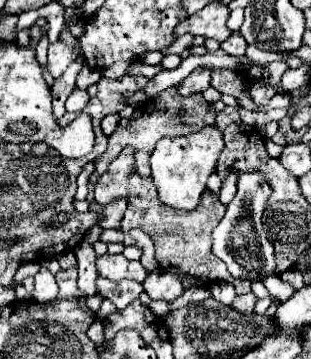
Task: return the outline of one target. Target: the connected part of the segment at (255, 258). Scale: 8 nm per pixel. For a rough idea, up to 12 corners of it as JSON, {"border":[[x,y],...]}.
{"border":[[241,173],[213,231],[213,253],[233,277],[275,273],[263,231],[273,189]]}

